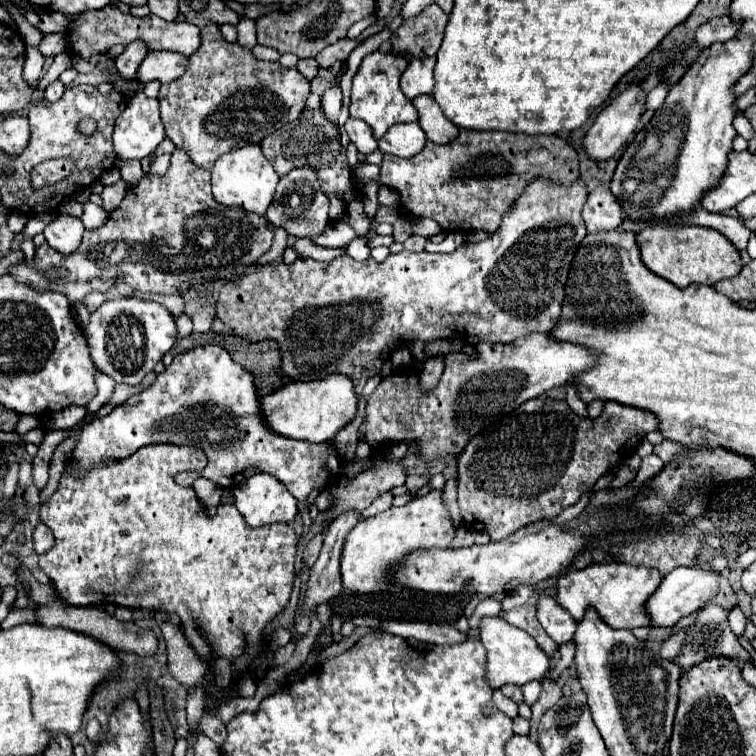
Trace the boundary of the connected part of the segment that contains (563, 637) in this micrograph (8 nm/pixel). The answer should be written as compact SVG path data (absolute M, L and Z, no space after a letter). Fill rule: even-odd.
M541 596L539 604L537 604L537 618L539 618L541 626L545 628L545 632L557 644L569 642L577 630L577 624L571 622L571 616L563 608L559 608L559 604L555 602L553 596Z

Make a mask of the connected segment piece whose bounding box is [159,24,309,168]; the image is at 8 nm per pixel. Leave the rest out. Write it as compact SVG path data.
M207 24L201 28L201 46L189 56L189 64L183 76L171 84L161 86L159 104L165 132L175 142L175 146L189 152L189 156L201 168L213 168L213 162L221 154L243 148L247 144L259 144L267 134L273 134L283 124L297 120L303 112L307 96L309 80L301 76L297 68L285 68L279 62L257 60L249 48L243 48L237 42L227 42L221 36L217 24Z

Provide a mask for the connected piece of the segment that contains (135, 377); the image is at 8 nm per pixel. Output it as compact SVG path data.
M113 298L101 304L85 328L91 360L99 372L111 376L115 382L141 384L145 374L171 350L177 340L175 318L163 304L139 298Z

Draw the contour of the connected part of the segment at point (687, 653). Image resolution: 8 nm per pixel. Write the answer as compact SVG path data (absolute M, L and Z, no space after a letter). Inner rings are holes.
M707 604L699 610L697 618L687 626L685 644L675 656L675 664L681 670L687 670L701 662L701 650L705 658L711 656L729 656L737 658L743 652L739 638L729 628L729 610L719 604Z

